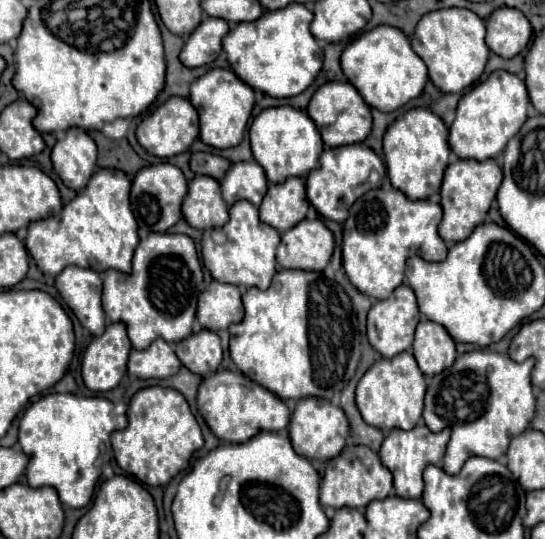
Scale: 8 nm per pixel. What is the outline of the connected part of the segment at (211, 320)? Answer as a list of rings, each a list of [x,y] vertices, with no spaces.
[[[211,281],[199,295],[197,321],[203,329],[219,331],[243,319],[241,291],[237,285]]]

